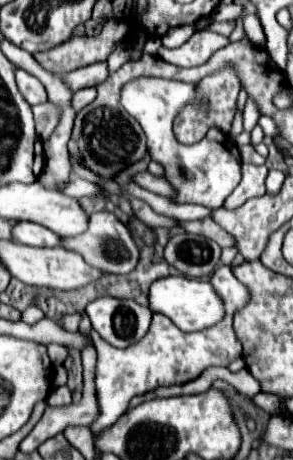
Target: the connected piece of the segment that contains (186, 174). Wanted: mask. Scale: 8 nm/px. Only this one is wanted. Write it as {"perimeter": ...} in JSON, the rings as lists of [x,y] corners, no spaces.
{"perimeter":[[[137,77],[121,89],[121,105],[141,123],[151,159],[163,165],[163,177],[175,191],[173,203],[197,203],[209,209],[219,209],[241,181],[241,155],[237,145],[229,141],[229,135],[221,133],[219,129],[209,129],[209,133],[193,145],[185,145],[175,139],[173,119],[181,111],[181,105],[195,101],[195,87],[197,85],[193,83],[161,77]]]}

